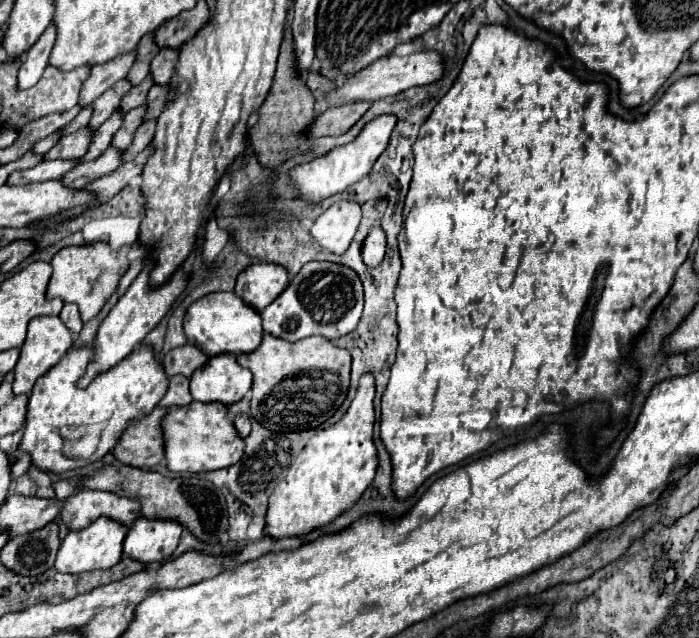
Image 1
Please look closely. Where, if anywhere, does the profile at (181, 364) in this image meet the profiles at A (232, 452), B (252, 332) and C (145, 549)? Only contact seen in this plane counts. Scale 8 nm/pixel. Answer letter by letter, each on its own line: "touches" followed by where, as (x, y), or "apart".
A: apart
B: touches (199, 348)
C: apart

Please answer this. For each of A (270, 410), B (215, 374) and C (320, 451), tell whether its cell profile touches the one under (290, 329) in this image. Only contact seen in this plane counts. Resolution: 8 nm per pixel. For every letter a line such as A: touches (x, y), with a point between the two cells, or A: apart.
A: touches (299, 339)
B: apart
C: apart

